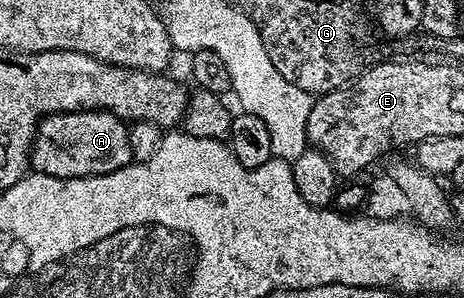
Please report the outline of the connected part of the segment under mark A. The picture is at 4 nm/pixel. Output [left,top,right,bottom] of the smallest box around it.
[31,110,132,178]

